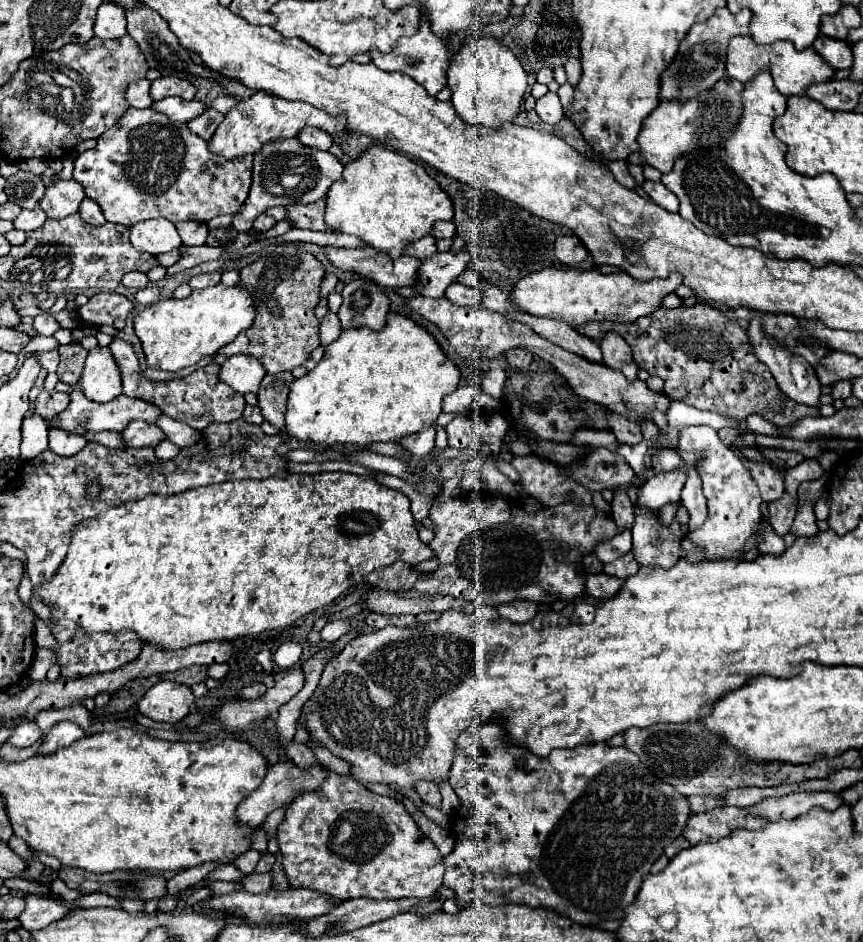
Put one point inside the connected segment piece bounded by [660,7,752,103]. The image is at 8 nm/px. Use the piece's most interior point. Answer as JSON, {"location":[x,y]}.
{"location":[699,63]}

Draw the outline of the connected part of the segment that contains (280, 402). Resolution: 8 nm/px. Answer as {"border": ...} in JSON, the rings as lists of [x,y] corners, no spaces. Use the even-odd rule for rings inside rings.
{"border":[[[290,371],[266,375],[260,383],[258,391],[258,407],[266,421],[284,431],[284,413],[286,413],[286,397],[290,393],[290,385],[294,383],[294,375]]]}

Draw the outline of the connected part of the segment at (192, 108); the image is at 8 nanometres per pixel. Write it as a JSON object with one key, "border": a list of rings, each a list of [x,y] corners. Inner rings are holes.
{"border":[[[162,99],[162,101],[156,101],[154,105],[154,111],[158,113],[164,113],[170,121],[178,121],[178,123],[188,123],[190,119],[198,117],[206,105],[204,103],[198,103],[198,101],[184,101],[184,99]]]}

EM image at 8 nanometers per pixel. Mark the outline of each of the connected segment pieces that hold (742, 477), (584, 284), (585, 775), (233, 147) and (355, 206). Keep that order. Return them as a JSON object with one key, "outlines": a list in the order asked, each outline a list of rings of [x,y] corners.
{"outlines":[[[[686,427],[680,431],[678,451],[692,451],[700,455],[696,471],[702,479],[704,497],[708,499],[708,517],[698,527],[688,531],[688,539],[704,551],[708,561],[720,559],[744,559],[744,543],[758,531],[762,521],[762,497],[750,471],[744,467],[742,459],[720,441],[718,431],[712,427]]],[[[546,267],[542,271],[530,273],[522,277],[512,293],[512,303],[534,315],[546,319],[560,319],[570,327],[578,329],[590,321],[620,321],[620,323],[634,323],[638,317],[650,315],[660,307],[662,297],[674,293],[674,289],[682,283],[680,273],[670,273],[666,279],[652,279],[648,283],[640,283],[628,273],[610,273],[602,275],[598,269],[554,269]]],[[[498,723],[490,725],[478,725],[470,727],[458,738],[458,751],[450,769],[450,785],[456,791],[456,795],[462,801],[462,809],[458,811],[458,825],[463,828],[452,828],[456,845],[450,855],[444,857],[446,875],[444,875],[444,887],[452,887],[456,891],[458,907],[464,909],[472,903],[488,903],[488,905],[528,905],[532,909],[544,907],[552,909],[564,917],[570,917],[572,921],[580,925],[594,925],[602,919],[622,919],[624,907],[628,907],[640,885],[642,877],[650,871],[654,859],[664,853],[664,847],[670,845],[676,837],[680,837],[688,817],[690,807],[688,799],[680,795],[672,785],[662,783],[662,779],[654,777],[626,747],[608,747],[606,743],[592,743],[592,745],[578,745],[574,749],[554,749],[548,757],[536,757],[526,749],[518,747],[504,747],[502,743],[502,727]]],[[[258,91],[248,101],[240,101],[224,117],[224,121],[216,127],[212,139],[208,141],[208,147],[210,147],[210,151],[214,151],[216,155],[222,155],[224,159],[238,159],[244,155],[256,155],[268,143],[298,137],[298,131],[302,131],[302,127],[318,127],[318,129],[330,133],[332,137],[346,141],[346,135],[344,135],[346,119],[344,117],[340,117],[340,119],[330,117],[324,111],[318,111],[316,107],[312,107],[310,103],[288,101],[288,99],[280,99],[270,93]]],[[[372,147],[344,167],[344,181],[336,181],[326,195],[326,225],[334,231],[360,237],[366,245],[398,259],[406,245],[426,237],[436,221],[452,221],[452,201],[440,185],[406,155]]]]}

